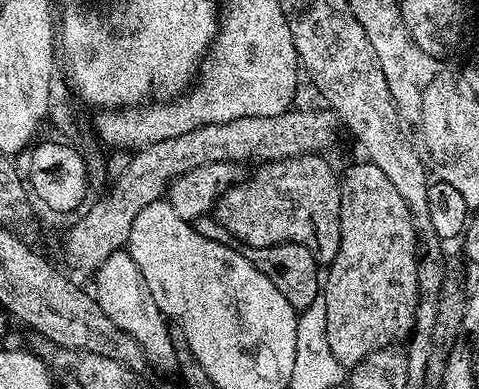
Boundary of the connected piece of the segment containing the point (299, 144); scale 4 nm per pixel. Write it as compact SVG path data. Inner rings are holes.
M289 110L277 117L235 118L217 125L198 126L189 133L133 151L127 157L128 165L117 174L108 194L92 205L89 203L88 212L81 211L75 217L77 220L69 228L64 242L70 262L92 270L110 254L123 249L128 243L134 218L138 218L146 206L161 200L176 177L198 166L234 164L244 160L267 162L324 154L327 148L335 146L340 132L340 118L331 110Z

